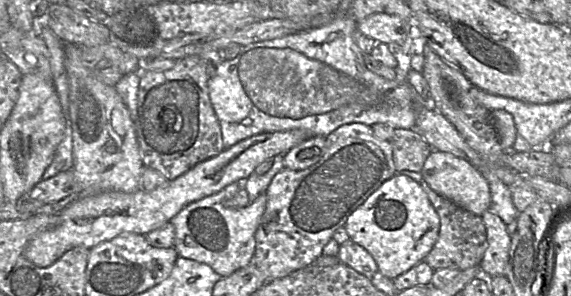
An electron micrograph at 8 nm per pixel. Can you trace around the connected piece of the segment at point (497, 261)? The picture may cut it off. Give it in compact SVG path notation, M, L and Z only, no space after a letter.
M489 210L485 211L481 218L486 227L487 248L480 268L492 277L505 276L511 244L511 236L506 230L507 225L498 215Z

